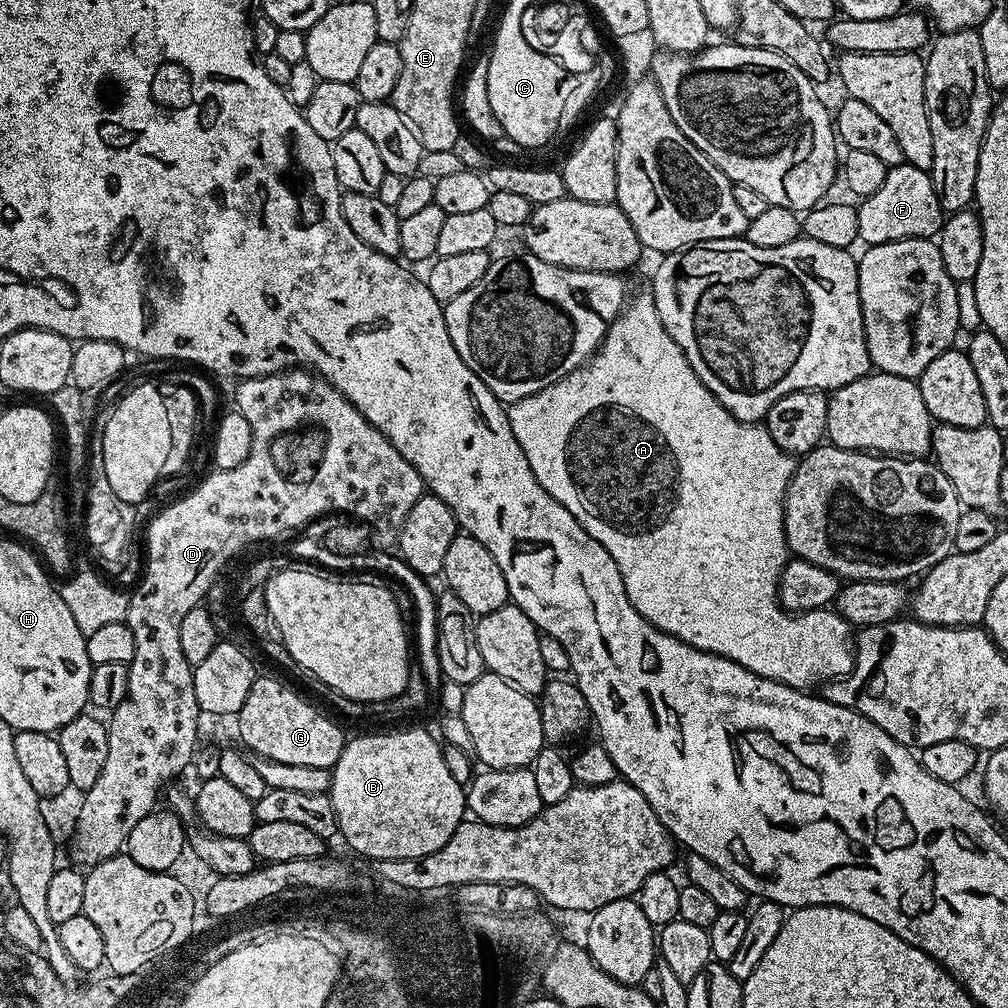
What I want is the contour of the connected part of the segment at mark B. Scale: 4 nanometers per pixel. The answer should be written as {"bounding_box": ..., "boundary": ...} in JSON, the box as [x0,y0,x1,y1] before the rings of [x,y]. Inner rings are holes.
{"bounding_box":[332,728,466,862],"boundary":[[[404,728],[401,732],[376,732],[373,736],[356,736],[347,741],[338,758],[335,768],[332,769],[332,805],[338,818],[338,832],[344,840],[356,852],[361,852],[364,856],[369,856],[372,862],[378,860],[401,860],[402,858],[418,858],[438,850],[448,839],[450,834],[459,826],[461,820],[466,816],[466,788],[465,785],[454,782],[454,777],[450,775],[450,770],[446,766],[444,749],[441,741],[435,735],[423,732],[420,728]]]}

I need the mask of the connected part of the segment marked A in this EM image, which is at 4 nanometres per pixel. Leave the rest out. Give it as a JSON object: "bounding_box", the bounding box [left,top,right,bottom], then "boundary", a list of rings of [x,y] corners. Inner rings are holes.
{"bounding_box":[506,290,854,690],"boundary":[[[644,290],[625,303],[624,311],[609,324],[604,341],[585,367],[575,368],[558,382],[509,403],[506,411],[514,430],[514,438],[518,438],[518,446],[522,446],[526,462],[530,462],[530,470],[534,470],[534,478],[538,478],[540,485],[555,500],[562,502],[562,506],[566,506],[566,510],[570,510],[574,518],[578,518],[586,534],[598,541],[610,554],[610,558],[614,558],[622,574],[626,594],[638,614],[642,614],[642,618],[684,644],[703,652],[713,652],[722,658],[730,658],[738,662],[738,666],[762,678],[777,680],[791,688],[808,690],[815,680],[831,682],[852,671],[854,632],[839,612],[827,607],[793,614],[783,608],[780,599],[776,597],[776,583],[790,559],[788,543],[784,537],[784,492],[797,461],[783,452],[774,438],[770,438],[767,427],[734,418],[714,398],[714,394],[706,390],[706,386],[702,386],[698,374],[694,374],[690,362],[686,362],[686,354],[682,354],[678,342],[674,342],[674,338],[666,334],[666,326],[662,326],[662,318],[658,318],[651,291]]]}

